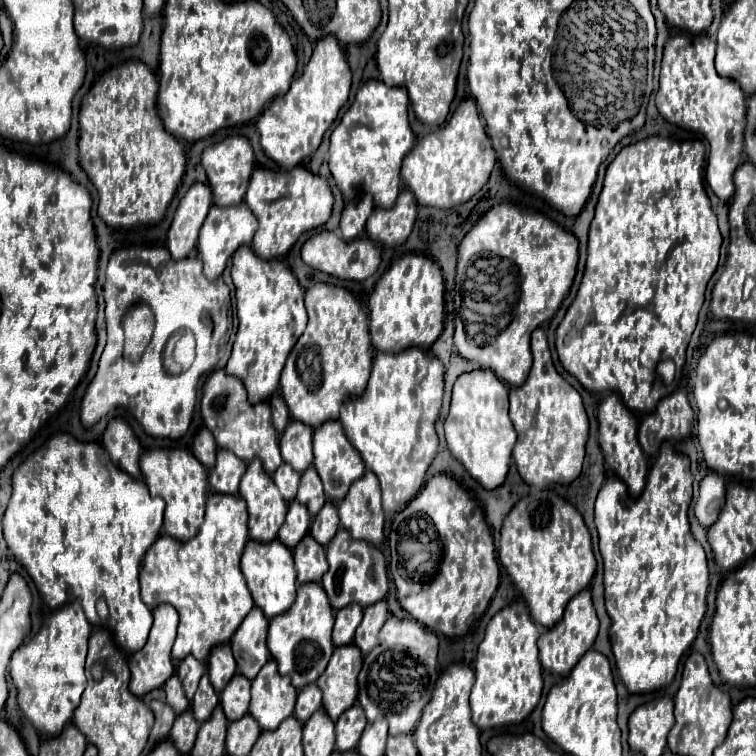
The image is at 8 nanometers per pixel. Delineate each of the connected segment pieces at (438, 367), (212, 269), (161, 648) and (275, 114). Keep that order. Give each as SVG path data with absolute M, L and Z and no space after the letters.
M408 348L400 354L378 352L364 394L346 400L340 408L340 422L344 426L346 438L360 452L366 468L372 470L380 480L384 512L402 510L418 494L418 490L424 484L426 470L438 452L438 436L434 424L442 408L442 394L444 394L442 376L444 376L442 362L426 348Z
M240 204L236 208L226 208L226 210L216 208L216 206L210 208L210 212L200 228L200 238L198 238L198 246L196 246L198 256L204 262L204 276L208 280L216 280L222 274L226 260L234 254L234 250L238 246L250 246L256 226L258 226L256 216L250 212L250 208L246 204Z
M160 604L160 606L152 608L152 616L154 616L154 624L152 624L148 642L144 644L142 650L138 650L130 656L130 674L132 674L130 676L130 690L136 696L144 696L152 688L162 686L174 674L174 660L170 656L170 648L172 648L172 642L176 638L178 612L170 604Z
M326 34L316 42L310 62L304 68L304 74L294 78L290 90L286 94L276 96L256 122L260 132L260 144L266 156L278 162L282 168L306 164L308 158L320 146L324 132L336 120L340 108L348 102L350 80L350 68L340 42L334 34Z

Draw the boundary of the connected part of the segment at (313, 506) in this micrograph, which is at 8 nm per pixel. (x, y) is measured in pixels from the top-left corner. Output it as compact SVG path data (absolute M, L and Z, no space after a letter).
M310 466L308 470L304 470L300 474L300 488L298 488L296 500L304 502L308 506L308 510L310 510L312 516L318 514L320 506L324 506L326 496L324 496L322 482L320 482L320 476L318 476L318 472L316 472L314 466Z

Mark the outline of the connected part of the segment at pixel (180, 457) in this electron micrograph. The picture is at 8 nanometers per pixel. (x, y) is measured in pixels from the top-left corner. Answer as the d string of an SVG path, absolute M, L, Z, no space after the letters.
M150 448L150 450L144 450L140 456L140 470L152 494L164 498L166 502L166 512L164 512L166 534L180 540L196 534L204 518L204 504L208 494L206 466L200 464L188 450L182 450L182 448Z

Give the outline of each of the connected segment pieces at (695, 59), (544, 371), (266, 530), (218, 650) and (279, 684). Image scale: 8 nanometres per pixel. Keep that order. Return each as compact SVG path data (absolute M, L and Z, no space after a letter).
M674 34L664 46L656 106L668 122L704 134L710 144L706 182L720 200L730 200L734 194L732 174L742 160L746 94L732 78L722 78L716 72L714 50L716 42L706 34Z
M542 326L532 332L532 356L534 364L526 382L520 388L510 388L510 418L518 432L512 456L524 482L548 488L552 482L578 478L586 456L588 416L578 390L556 372Z
M260 458L248 462L246 474L240 480L240 496L248 504L250 538L260 542L274 540L284 522L288 504L276 490L276 484L264 470Z
M228 644L214 646L208 656L206 666L208 666L210 682L216 688L216 692L224 690L224 686L228 684L228 678L232 678L232 674L236 674L236 660L232 656L232 648Z
M268 660L252 680L252 702L248 712L262 730L276 730L280 722L294 712L298 690L288 676L278 674L274 660Z

